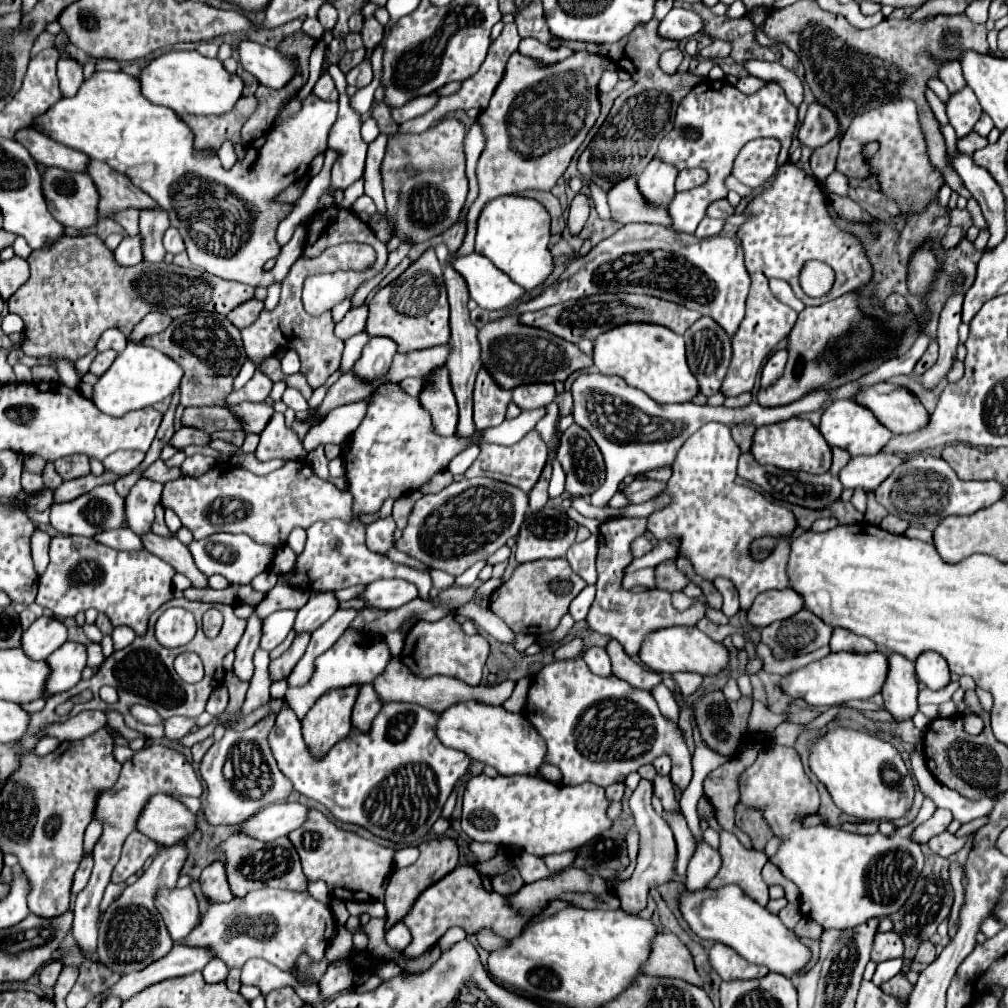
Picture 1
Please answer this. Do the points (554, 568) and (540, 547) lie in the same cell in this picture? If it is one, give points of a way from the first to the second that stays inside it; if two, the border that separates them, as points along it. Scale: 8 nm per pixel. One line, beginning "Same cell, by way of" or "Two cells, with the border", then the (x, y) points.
Two cells, with the border (516, 564), (529, 563), (530, 561), (538, 561), (538, 559), (557, 559), (565, 557)

